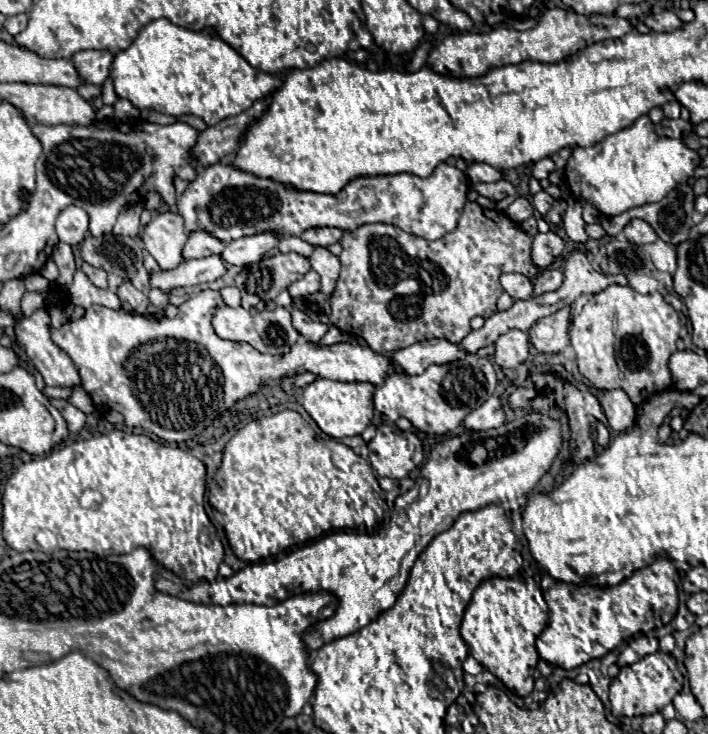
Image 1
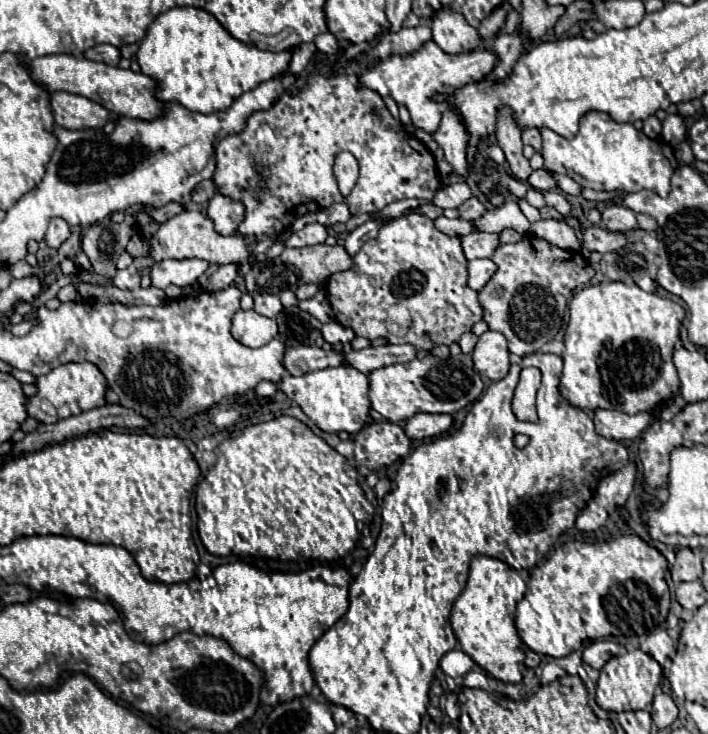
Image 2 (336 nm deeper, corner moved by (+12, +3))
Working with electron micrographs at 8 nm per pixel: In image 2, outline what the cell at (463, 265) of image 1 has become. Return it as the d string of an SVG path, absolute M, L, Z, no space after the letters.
M412 210L410 214L390 220L380 226L378 236L368 240L354 256L352 268L336 272L326 284L330 306L336 322L352 328L356 336L368 340L384 338L390 344L414 344L418 350L430 350L438 344L458 342L464 332L470 332L482 320L484 310L478 302L478 292L468 288L468 260L458 236L446 236L434 226L426 214Z

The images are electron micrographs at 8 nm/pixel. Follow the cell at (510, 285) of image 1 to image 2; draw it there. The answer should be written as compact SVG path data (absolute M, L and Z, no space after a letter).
M492 260L468 262L468 286L478 292L494 276L494 272L496 272L496 264Z

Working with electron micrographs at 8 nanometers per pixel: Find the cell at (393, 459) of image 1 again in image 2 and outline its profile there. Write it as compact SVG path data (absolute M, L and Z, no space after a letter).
M392 422L366 424L354 436L354 458L356 464L378 470L404 458L410 452L410 438L406 432Z

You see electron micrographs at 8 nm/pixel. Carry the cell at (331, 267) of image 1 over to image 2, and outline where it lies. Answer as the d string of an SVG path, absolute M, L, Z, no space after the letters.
M308 224L300 232L294 232L290 236L288 246L304 248L304 246L312 246L312 244L324 244L326 238L328 238L328 232L322 224Z

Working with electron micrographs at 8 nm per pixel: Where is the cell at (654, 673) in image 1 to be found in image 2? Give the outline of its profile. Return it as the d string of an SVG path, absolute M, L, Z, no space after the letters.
M642 650L626 652L624 656L614 656L608 664L600 670L600 678L596 684L596 702L604 710L624 712L624 710L644 710L652 704L654 690L662 680L660 664Z

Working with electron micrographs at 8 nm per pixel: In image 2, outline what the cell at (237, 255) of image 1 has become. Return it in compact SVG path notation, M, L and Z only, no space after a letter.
M162 260L152 266L152 286L166 288L170 284L176 284L180 288L194 284L210 264L204 264L204 260Z

